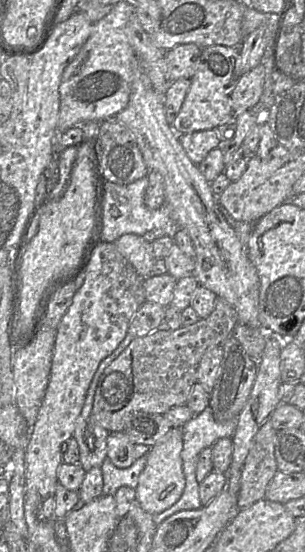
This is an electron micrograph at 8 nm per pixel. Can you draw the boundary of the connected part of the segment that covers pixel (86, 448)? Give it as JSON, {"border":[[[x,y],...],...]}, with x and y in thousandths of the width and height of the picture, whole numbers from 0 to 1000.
{"border":[[[420,603],[387,629],[328,656],[289,703],[266,748],[249,761],[236,793],[256,803],[262,821],[259,841],[279,855],[311,846],[331,846],[341,832],[351,828],[357,783],[334,774],[305,770],[295,763],[308,716],[325,687],[341,670],[410,634],[436,614],[443,611]]]}

